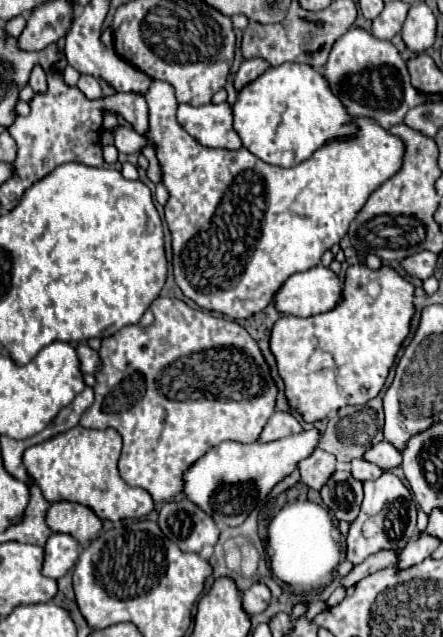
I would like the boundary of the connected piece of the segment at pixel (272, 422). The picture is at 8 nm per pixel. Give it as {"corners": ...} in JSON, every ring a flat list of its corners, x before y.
{"corners":[[274,412,262,430,260,442,272,442,272,440,284,438,288,434,296,434,300,430,302,430,300,422,290,412]]}

